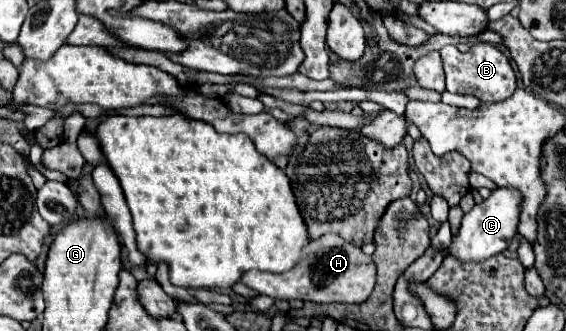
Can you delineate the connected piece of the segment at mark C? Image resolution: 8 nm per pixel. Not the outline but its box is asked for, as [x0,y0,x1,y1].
[447,187,521,261]

